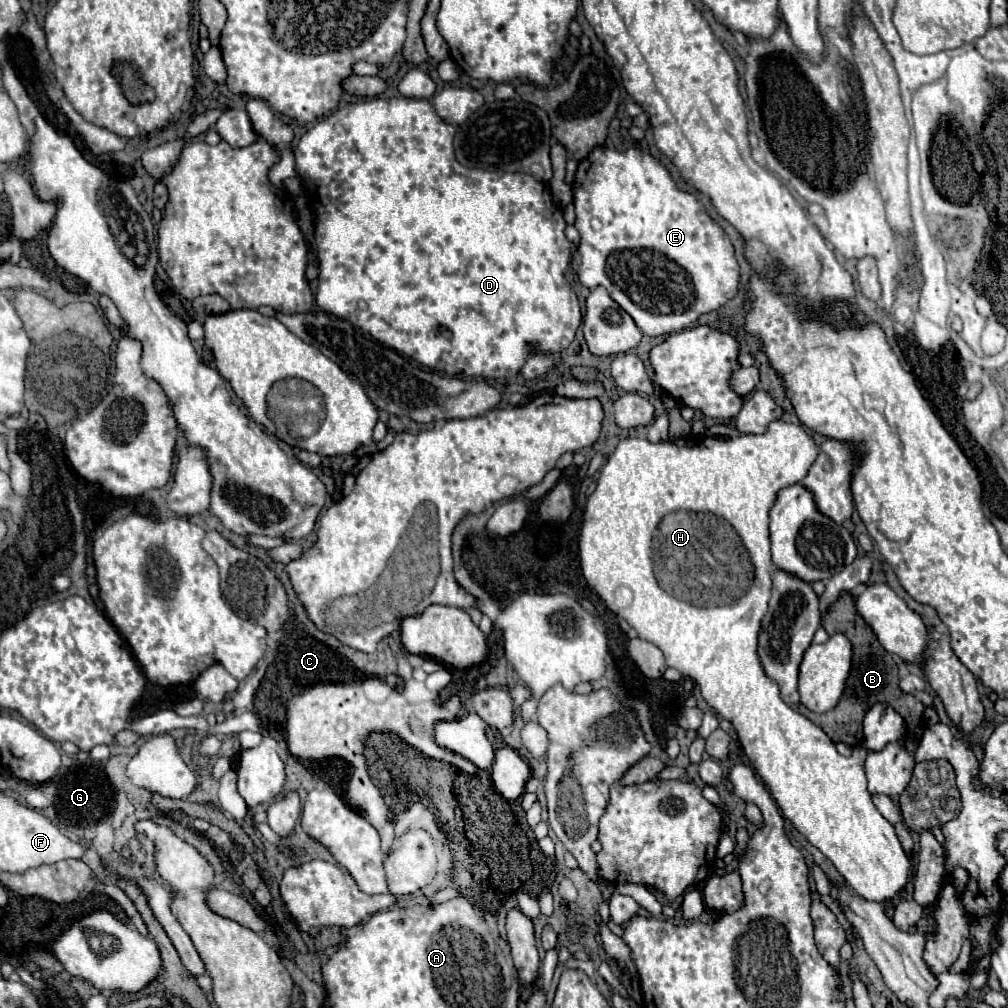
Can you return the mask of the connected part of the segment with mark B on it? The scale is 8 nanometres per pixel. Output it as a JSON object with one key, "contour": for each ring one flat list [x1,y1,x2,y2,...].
{"contour":[[842,592,842,596,830,606,830,612,826,612,824,616,824,628,828,634,844,634,846,638,850,638,852,646,854,646,854,660,852,660,852,672,846,684,846,690,842,694,842,700,838,702,838,706,834,710,828,710,824,714,810,714,808,708,798,706,798,710,808,718,814,720,814,724,818,724,834,742,844,742,848,746,858,746,862,740,862,718,868,712,868,708,874,702,886,702,888,706,892,706,904,720,906,720,906,736,908,736,908,750,914,752,916,748,916,740,922,736,922,732,926,730,926,722,922,716,924,704,918,702,914,696,902,692,898,688,898,664,892,660,892,656,882,648,882,644,878,642,878,638,874,636,872,628,866,624,866,620,862,620,862,616,856,610,856,596,850,592]]}

